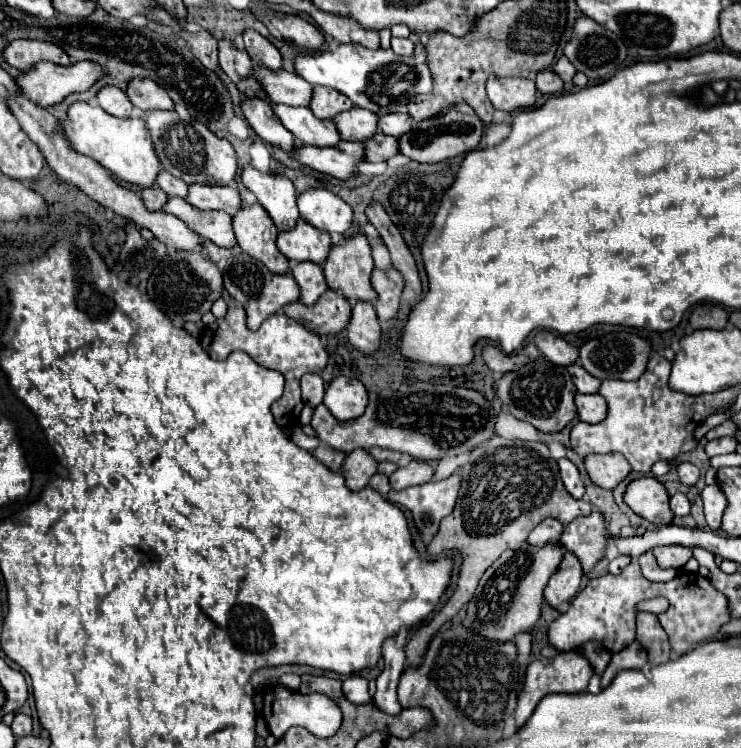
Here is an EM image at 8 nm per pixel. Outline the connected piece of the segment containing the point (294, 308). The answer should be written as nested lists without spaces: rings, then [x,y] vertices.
[[[326,290],[314,306],[304,306],[302,302],[288,304],[284,314],[300,322],[306,330],[318,336],[334,336],[342,332],[350,322],[352,306],[340,294]]]

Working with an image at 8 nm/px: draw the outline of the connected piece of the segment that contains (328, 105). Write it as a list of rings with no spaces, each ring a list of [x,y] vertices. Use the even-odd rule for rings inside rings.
[[[314,88],[310,110],[320,120],[332,120],[336,114],[350,110],[354,104],[348,96],[332,90],[332,88]]]

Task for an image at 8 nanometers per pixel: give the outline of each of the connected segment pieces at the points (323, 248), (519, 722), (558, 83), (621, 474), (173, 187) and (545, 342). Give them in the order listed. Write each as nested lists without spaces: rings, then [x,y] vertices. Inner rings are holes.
[[[298,220],[296,228],[288,232],[278,234],[278,250],[294,262],[314,262],[314,264],[324,264],[330,250],[332,250],[332,240],[326,232],[320,232],[312,228],[306,220]]]
[[[562,652],[552,660],[534,660],[528,670],[526,670],[526,680],[524,680],[524,690],[518,696],[518,706],[514,712],[516,718],[516,728],[522,728],[528,718],[532,716],[534,708],[538,706],[538,702],[548,696],[548,694],[556,694],[556,692],[568,692],[568,694],[576,694],[576,692],[584,692],[588,686],[588,680],[592,678],[592,666],[588,664],[588,660],[584,660],[578,652]]]
[[[542,70],[536,76],[536,86],[542,94],[558,94],[564,86],[564,82],[560,80],[558,74],[554,74],[552,70]]]
[[[620,452],[612,454],[588,454],[584,456],[584,466],[590,480],[606,490],[614,490],[620,480],[628,476],[632,470],[628,460]]]
[[[166,170],[160,172],[160,176],[158,176],[158,186],[160,186],[168,196],[180,196],[180,198],[186,198],[186,196],[188,196],[188,184],[186,184],[184,180],[174,178],[174,176],[168,174]]]
[[[540,330],[540,332],[534,336],[534,344],[536,344],[536,348],[538,348],[548,360],[552,360],[554,364],[568,366],[568,364],[574,364],[574,362],[578,360],[578,350],[572,348],[562,336],[556,336],[554,332]]]

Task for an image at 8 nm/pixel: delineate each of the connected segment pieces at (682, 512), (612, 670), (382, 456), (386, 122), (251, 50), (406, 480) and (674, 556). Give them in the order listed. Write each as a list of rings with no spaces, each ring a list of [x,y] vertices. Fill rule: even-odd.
[[[674,494],[670,498],[670,508],[674,512],[674,516],[686,516],[690,512],[690,500],[686,498],[686,494]]]
[[[632,642],[628,648],[620,650],[618,654],[612,656],[608,668],[602,674],[602,688],[610,686],[610,682],[614,680],[614,676],[622,670],[642,670],[648,664],[644,646],[640,642]]]
[[[372,448],[372,450],[368,450],[372,456],[374,456],[374,460],[376,462],[398,462],[400,458],[402,458],[402,454],[400,452],[394,452],[394,450],[384,450],[384,448]]]
[[[390,114],[380,118],[380,130],[388,136],[400,138],[404,132],[412,130],[412,116],[410,114]]]
[[[246,30],[244,32],[244,44],[246,52],[252,58],[252,62],[266,66],[270,70],[282,70],[282,56],[276,46],[272,46],[264,36],[260,36],[256,30]]]
[[[412,460],[410,464],[400,466],[394,474],[390,474],[390,486],[392,490],[404,490],[408,486],[430,482],[432,476],[434,476],[434,470],[428,462]]]
[[[660,546],[652,550],[660,568],[682,568],[690,558],[692,558],[692,550],[684,548],[684,546]]]

